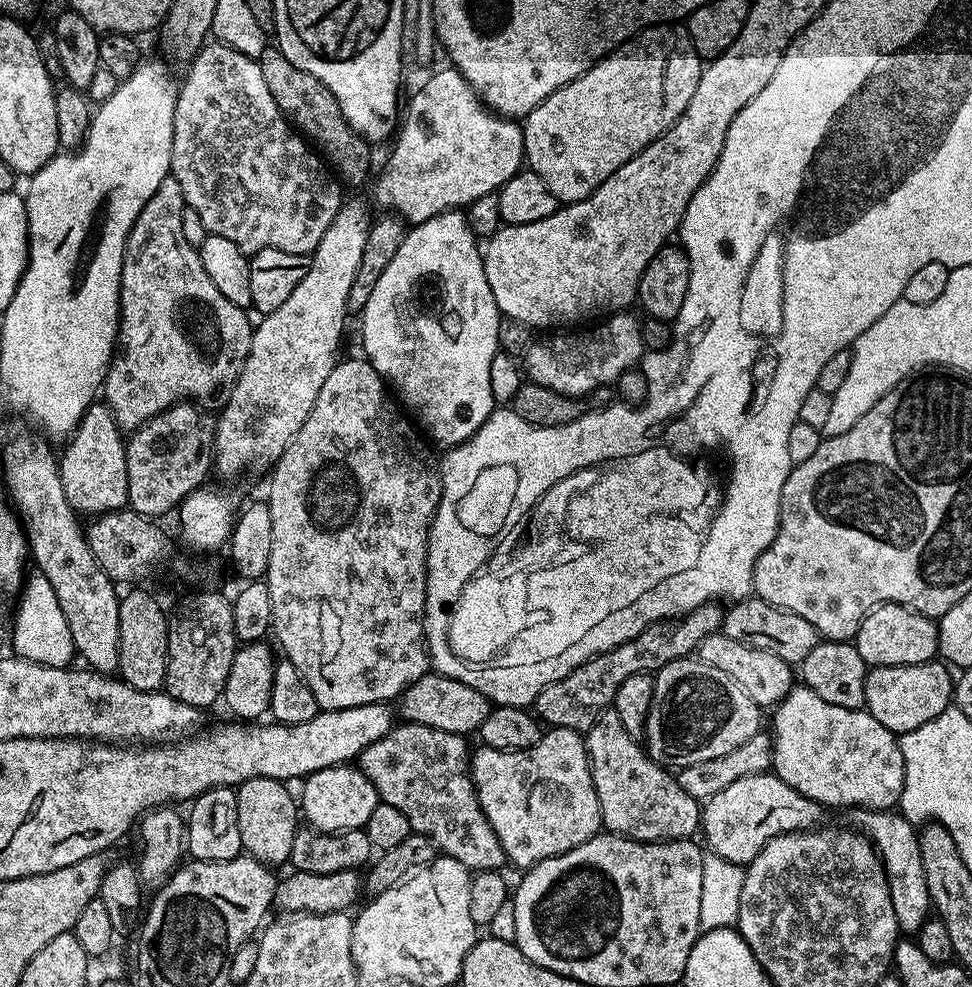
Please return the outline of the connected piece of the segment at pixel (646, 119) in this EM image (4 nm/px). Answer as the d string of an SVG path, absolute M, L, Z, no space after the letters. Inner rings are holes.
M653 26L644 29L643 32L616 47L613 52L609 52L608 55L600 59L590 70L586 70L574 82L562 86L557 92L547 96L529 116L523 117L524 158L527 167L534 174L538 174L538 178L542 178L542 182L546 182L546 186L550 186L550 194L554 194L561 205L573 204L586 199L595 188L602 186L602 182L606 182L606 178L610 178L610 174L617 172L622 165L630 162L630 158L637 156L643 148L650 146L650 142L658 139L680 117L682 110L686 110L686 106L690 106L690 98L694 98L694 89L698 86L702 61L697 56L696 51L692 49L692 42L687 35L681 29L679 32L678 29L672 27L676 26Z

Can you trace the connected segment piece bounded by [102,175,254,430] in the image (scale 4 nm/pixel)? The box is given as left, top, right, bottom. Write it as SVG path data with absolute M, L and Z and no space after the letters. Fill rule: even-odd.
M169 175L162 182L162 186L158 186L158 190L154 190L154 198L150 198L150 202L146 202L146 206L142 206L142 214L138 214L138 218L134 222L132 232L129 234L126 242L124 265L122 266L122 282L120 283L118 351L113 355L112 364L108 368L102 389L103 403L107 404L108 409L112 411L121 430L138 429L150 418L154 418L162 410L166 410L175 404L181 402L204 402L207 396L214 395L219 388L224 388L223 390L231 389L232 385L236 383L238 374L246 362L246 354L250 350L254 324L253 321L248 321L249 313L245 309L234 306L234 302L230 302L230 298L223 296L218 290L218 286L214 286L214 282L210 282L210 274L206 274L206 270L202 266L202 258L199 251L191 248L186 242L186 238L182 238L182 214L185 207L182 186L178 186L176 179Z

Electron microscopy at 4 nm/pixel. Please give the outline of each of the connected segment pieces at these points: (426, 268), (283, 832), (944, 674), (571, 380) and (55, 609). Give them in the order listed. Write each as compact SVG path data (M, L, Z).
M463 211L443 212L426 222L409 227L405 231L402 246L398 246L398 254L394 254L394 258L390 258L390 266L386 266L386 270L382 270L378 282L374 282L374 290L370 290L370 298L366 298L362 319L364 321L360 324L360 336L364 339L363 355L372 363L374 370L378 370L382 379L390 385L391 391L398 397L399 403L410 413L411 419L418 425L419 431L433 445L435 445L434 443L441 444L441 449L444 450L467 442L494 410L494 401L490 394L490 362L494 360L500 348L498 330L502 317L494 302L494 294L490 294L490 286L486 282L481 245L478 243L477 236L472 233L472 225L468 223L467 215Z
M250 778L236 788L238 802L238 835L247 855L269 866L287 865L290 846L294 846L294 834L298 827L298 800L283 780L274 778Z
M936 663L868 668L864 708L878 718L886 730L897 734L918 730L918 726L938 718L938 714L953 703L954 676L947 672L949 669L943 663Z
M628 310L613 312L601 319L600 332L564 330L559 334L545 335L548 336L545 340L537 339L529 344L528 351L522 357L527 379L558 394L577 398L587 397L587 392L592 392L603 384L614 383L627 368L632 368L635 364L637 367L641 363L646 348L640 341L640 324L630 313Z
M33 574L29 580L27 577L20 594L20 609L16 616L14 612L14 623L10 628L11 651L26 660L33 660L51 668L69 667L77 651L70 638L70 626L66 626L66 614L62 614L62 606L58 606L58 598L50 582L44 576Z

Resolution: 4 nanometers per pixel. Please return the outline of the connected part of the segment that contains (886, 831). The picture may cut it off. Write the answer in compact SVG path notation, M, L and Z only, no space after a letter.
M860 810L855 813L859 831L874 845L876 855L888 881L888 893L900 932L915 934L929 919L932 900L928 896L926 874L922 870L922 854L917 825L896 810Z

